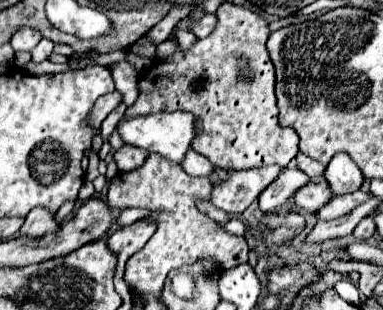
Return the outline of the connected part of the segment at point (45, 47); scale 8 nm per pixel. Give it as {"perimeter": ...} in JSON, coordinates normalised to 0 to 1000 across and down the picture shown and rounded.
{"perimeter":[[[107,126],[102,145],[91,158],[81,158],[81,197],[91,203],[107,203],[112,190],[123,190],[123,177],[138,165],[138,132],[123,132],[123,126]]]}

